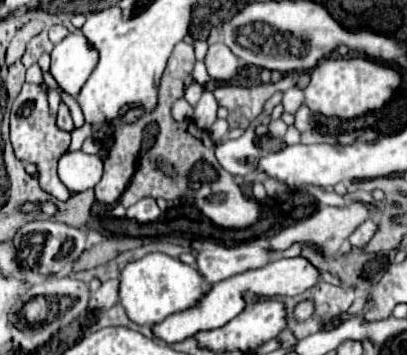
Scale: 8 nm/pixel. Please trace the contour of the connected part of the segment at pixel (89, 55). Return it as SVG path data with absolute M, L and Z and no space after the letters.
M80 31L68 33L60 43L56 43L50 57L50 73L54 75L58 85L70 95L80 93L82 85L98 63L96 49Z

